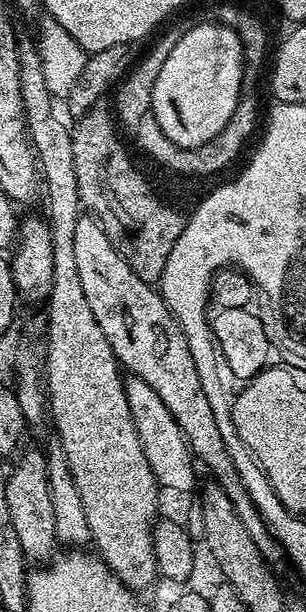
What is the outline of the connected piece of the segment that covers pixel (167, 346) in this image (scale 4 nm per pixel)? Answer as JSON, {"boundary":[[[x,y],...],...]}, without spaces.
{"boundary":[[[88,213],[81,214],[78,225],[74,225],[74,261],[78,264],[78,277],[86,292],[86,302],[90,304],[106,341],[110,341],[117,363],[128,375],[137,375],[146,381],[146,385],[162,397],[166,409],[170,409],[174,421],[178,421],[193,456],[201,464],[204,462],[214,482],[226,489],[226,497],[230,497],[234,513],[238,513],[246,533],[250,533],[254,545],[258,545],[258,553],[262,553],[269,564],[276,565],[279,559],[285,558],[284,548],[272,535],[254,501],[250,501],[250,493],[246,493],[242,477],[238,477],[238,469],[234,469],[234,461],[230,461],[222,433],[218,433],[218,421],[214,421],[210,401],[206,401],[202,377],[198,377],[194,357],[190,357],[190,345],[172,310],[165,305],[164,296],[153,284],[142,281],[134,273],[122,253],[111,243],[103,225]]]}

